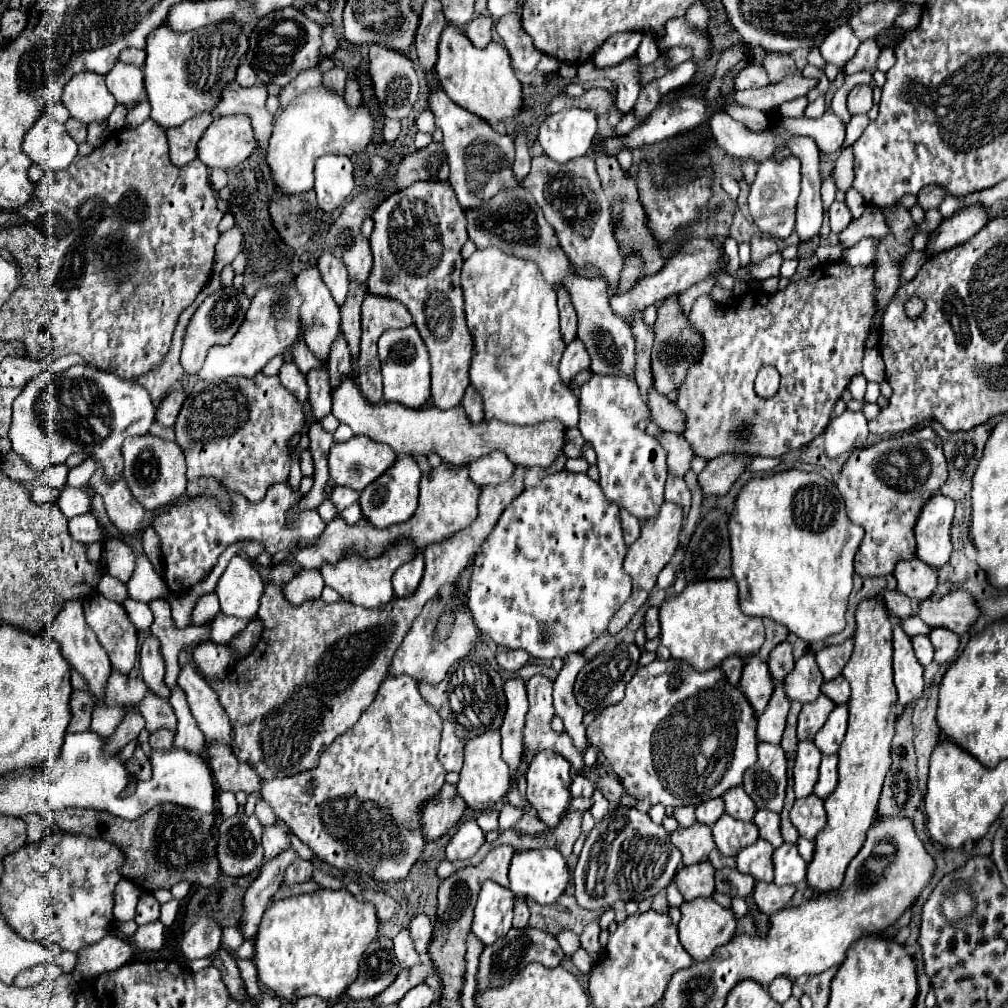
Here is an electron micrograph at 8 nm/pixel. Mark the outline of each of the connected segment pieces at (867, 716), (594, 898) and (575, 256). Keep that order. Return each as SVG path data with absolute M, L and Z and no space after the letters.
M864 599L856 607L856 623L858 627L854 633L854 651L842 673L850 681L852 695L848 701L848 731L838 751L840 779L834 793L824 801L828 821L826 827L816 835L816 851L806 875L808 885L816 893L840 887L848 863L860 851L866 839L866 831L874 823L878 797L884 785L884 777L890 769L890 741L896 731L896 687L892 683L892 621L882 599Z
M636 807L612 809L588 833L578 865L572 873L576 901L584 909L604 911L616 901L642 901L666 889L682 861L682 853L670 843L670 835L648 813Z
M546 155L534 157L532 171L524 179L524 187L534 195L536 203L546 215L546 221L556 229L560 247L564 249L572 265L598 267L600 275L608 281L610 291L614 291L622 269L622 253L612 235L610 203L604 197L594 159L590 155L584 155L568 163L554 163Z

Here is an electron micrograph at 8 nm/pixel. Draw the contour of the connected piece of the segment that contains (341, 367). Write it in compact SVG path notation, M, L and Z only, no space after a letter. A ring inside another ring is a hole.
M338 335L338 339L334 341L332 353L330 353L330 371L332 371L330 375L332 379L342 379L346 375L352 375L352 357L344 335Z

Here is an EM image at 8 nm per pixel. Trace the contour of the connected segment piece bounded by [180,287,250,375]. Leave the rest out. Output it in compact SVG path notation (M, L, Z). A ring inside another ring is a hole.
M222 287L202 301L202 305L190 317L190 323L188 323L186 333L184 333L182 353L180 353L180 365L184 367L184 371L188 375L194 375L202 369L202 363L206 359L206 351L210 347L230 343L230 339L234 337L234 333L238 331L238 327L244 321L244 315L246 315L248 307L250 307L250 299L234 287Z

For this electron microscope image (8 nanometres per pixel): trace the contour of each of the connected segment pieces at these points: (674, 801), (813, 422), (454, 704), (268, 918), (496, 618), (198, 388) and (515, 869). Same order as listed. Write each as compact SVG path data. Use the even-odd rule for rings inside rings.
M656 659L646 667L638 667L626 687L624 699L604 707L588 725L588 741L608 759L632 797L648 801L650 805L662 803L664 807L698 807L708 799L722 797L730 787L742 785L746 769L750 769L758 757L754 709L746 703L740 687L730 685L722 667L714 671L690 671L690 667L678 663L678 659Z
M836 261L836 263L820 263L814 269L812 275L808 275L808 277L804 277L804 279L800 279L796 283L790 283L784 291L776 291L774 295L766 295L762 291L752 291L744 299L740 299L738 305L734 305L732 309L728 309L724 313L714 305L714 301L708 295L698 297L696 303L692 305L692 311L690 311L690 323L704 335L706 347L704 347L700 363L696 363L688 371L686 383L680 387L678 399L676 399L676 405L688 417L684 437L690 441L694 453L702 455L706 459L714 459L714 457L718 457L722 453L750 453L750 455L758 455L758 457L778 457L778 455L786 455L786 453L790 453L794 449L800 449L800 447L808 445L812 439L816 439L826 429L826 425L830 423L834 403L840 399L840 395L846 389L846 385L850 383L850 379L856 373L862 371L864 343L868 339L868 331L870 331L870 325L872 325L874 307L876 307L874 293L876 293L876 285L874 285L874 267L872 265L866 265L866 267L848 267L844 261ZM762 365L774 365L778 369L780 377L782 377L780 389L778 389L778 393L772 399L762 399L754 391L754 379L756 379L756 373L760 371Z
M468 655L468 657L460 659L458 663L454 663L454 667L448 671L448 675L446 675L446 679L442 679L442 683L438 683L438 685L418 683L418 685L420 685L422 697L432 707L438 709L442 719L454 723L456 735L460 735L466 741L478 737L484 731L500 729L500 725L504 721L506 697L504 697L504 689L502 689L502 677L484 657Z
M318 889L314 893L292 895L280 901L270 901L268 909L262 915L254 941L258 981L284 999L318 995L326 1001L336 1001L346 991L346 987L356 979L358 963L368 945L376 939L376 935L378 935L376 909L370 903L356 901L356 897L346 889L340 891Z
M566 469L558 473L550 473L542 479L538 487L528 487L518 497L514 497L512 503L506 507L506 511L500 515L494 531L488 535L480 553L474 559L474 579L470 581L470 589L468 589L468 609L472 611L474 621L482 629L482 633L488 635L496 645L508 647L508 649L524 649L534 659L554 659L554 657L566 657L568 653L580 653L600 633L606 631L612 615L630 597L632 579L624 571L624 557L626 557L628 545L624 543L624 537L622 537L620 507L616 503L606 503L606 495L602 495L602 489L598 485L600 483L592 481L586 473L572 473Z
M258 373L254 379L246 379L246 377L230 377L230 379L216 379L214 383L210 381L198 381L192 391L188 393L186 397L186 403L182 405L182 411L178 413L178 419L176 419L176 425L174 425L174 431L176 431L176 443L182 447L184 451L184 457L186 457L186 477L188 481L194 481L198 477L212 477L220 483L226 485L228 491L234 491L234 493L240 493L242 497L250 499L252 503L256 503L258 499L262 499L268 491L268 487L272 487L274 483L282 483L288 479L290 475L290 439L300 433L306 425L306 419L304 419L304 411L302 411L302 405L298 403L298 399L294 399L294 395L282 387L280 379L278 377L266 377L264 373Z
M544 847L544 849L528 849L528 851L516 851L510 863L510 891L516 897L532 897L540 905L554 903L568 885L568 867L566 859L560 855L560 851Z

